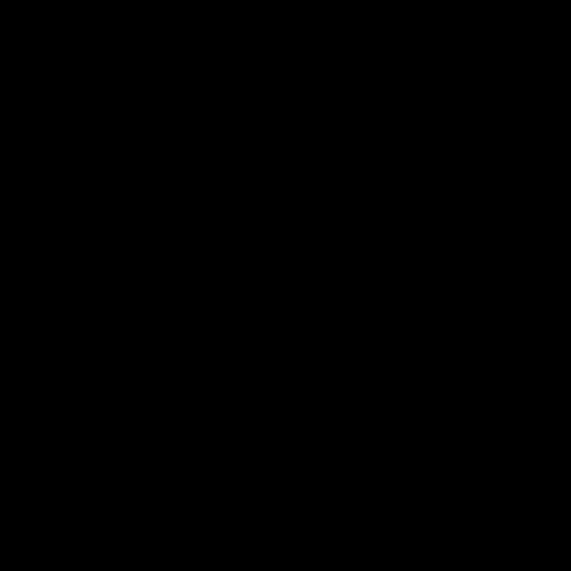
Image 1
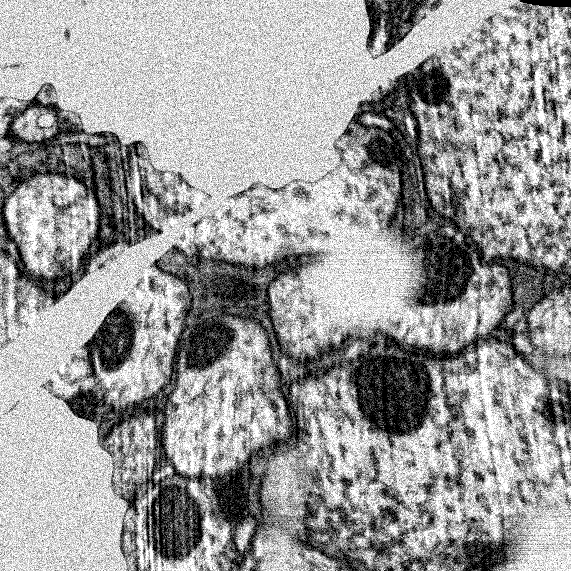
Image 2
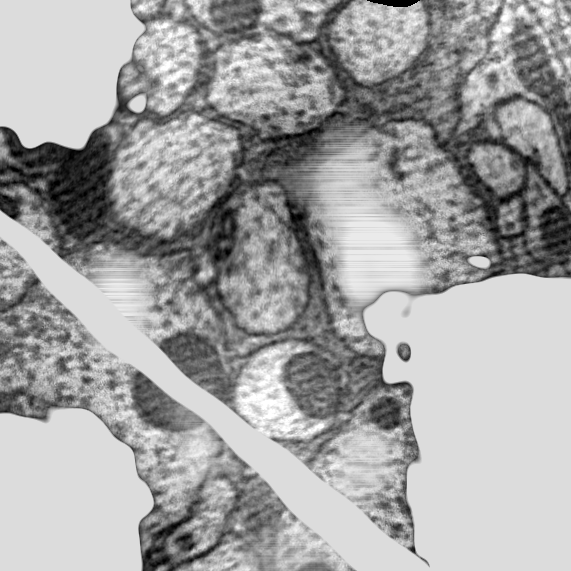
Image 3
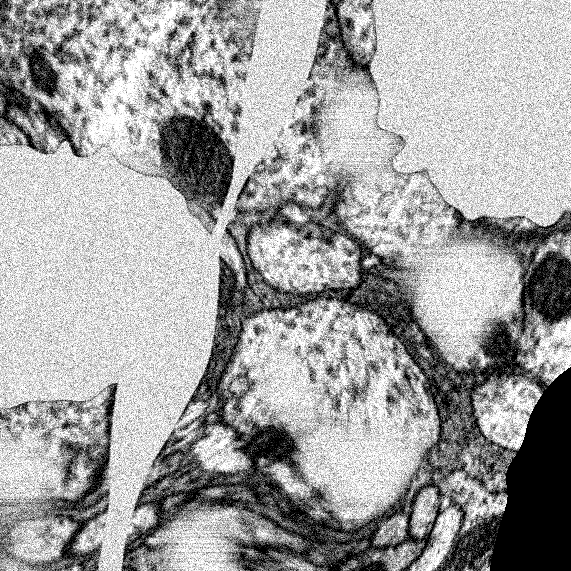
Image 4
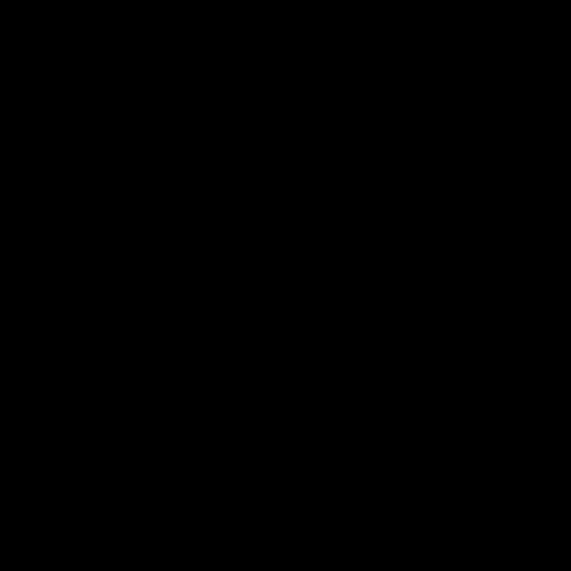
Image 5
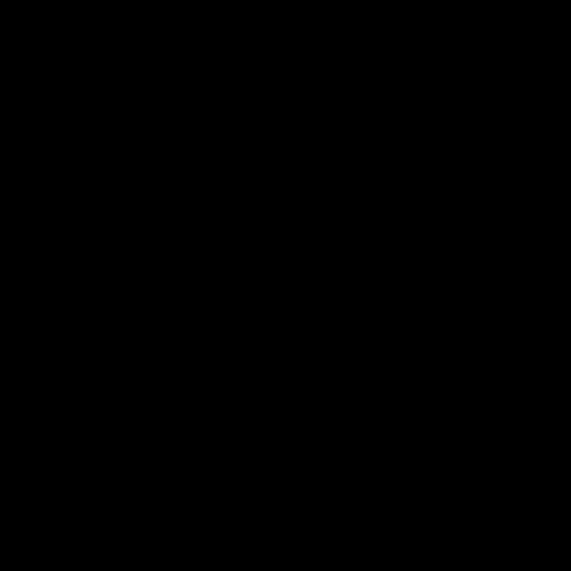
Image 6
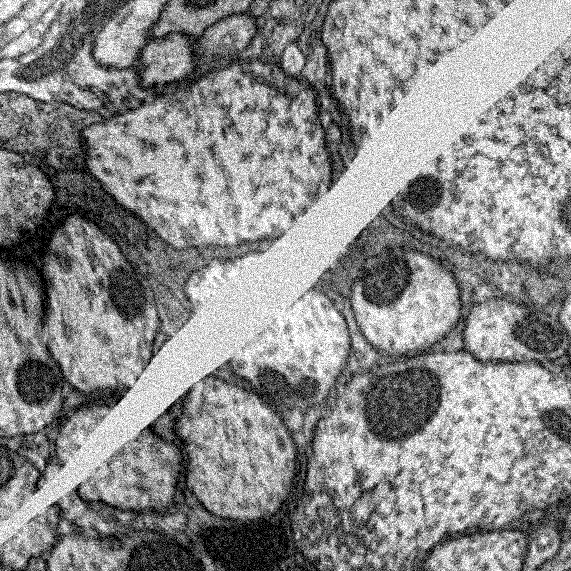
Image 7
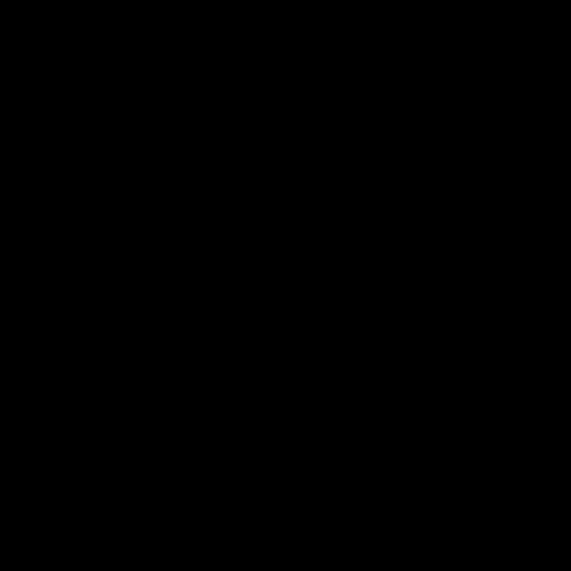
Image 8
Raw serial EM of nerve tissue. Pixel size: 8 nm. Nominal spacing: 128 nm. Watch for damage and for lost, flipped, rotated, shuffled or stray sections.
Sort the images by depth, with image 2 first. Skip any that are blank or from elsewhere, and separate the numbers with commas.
2, 4, 3, 7

